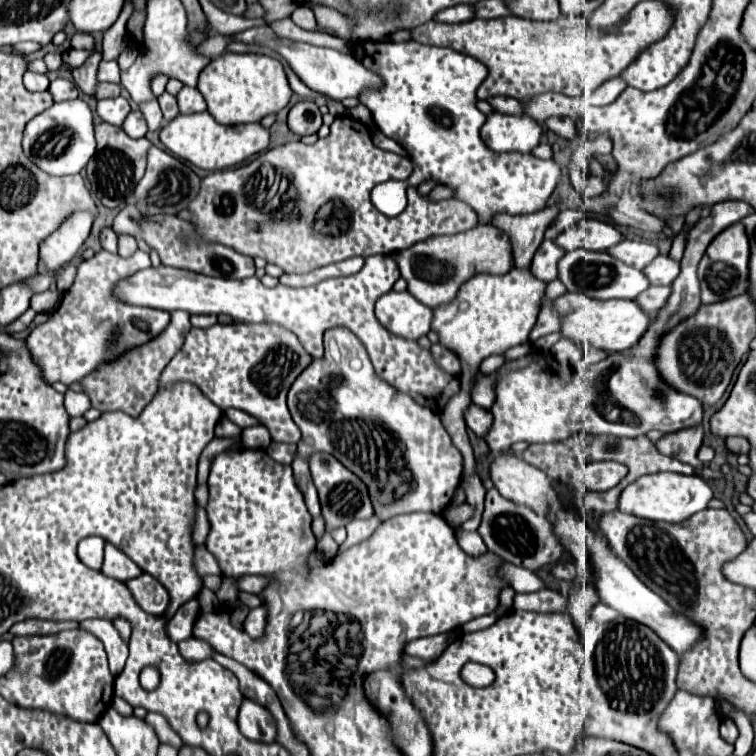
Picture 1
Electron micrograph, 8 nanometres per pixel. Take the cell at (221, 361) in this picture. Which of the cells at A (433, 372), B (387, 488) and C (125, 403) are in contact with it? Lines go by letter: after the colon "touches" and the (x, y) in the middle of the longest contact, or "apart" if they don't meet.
A: touches (281, 327)
B: touches (288, 408)
C: touches (172, 359)

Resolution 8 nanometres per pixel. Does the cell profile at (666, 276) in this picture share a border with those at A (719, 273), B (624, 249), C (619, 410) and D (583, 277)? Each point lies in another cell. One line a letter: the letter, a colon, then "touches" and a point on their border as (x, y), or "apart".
A: apart
B: touches (650, 263)
C: touches (679, 273)
D: touches (646, 277)

